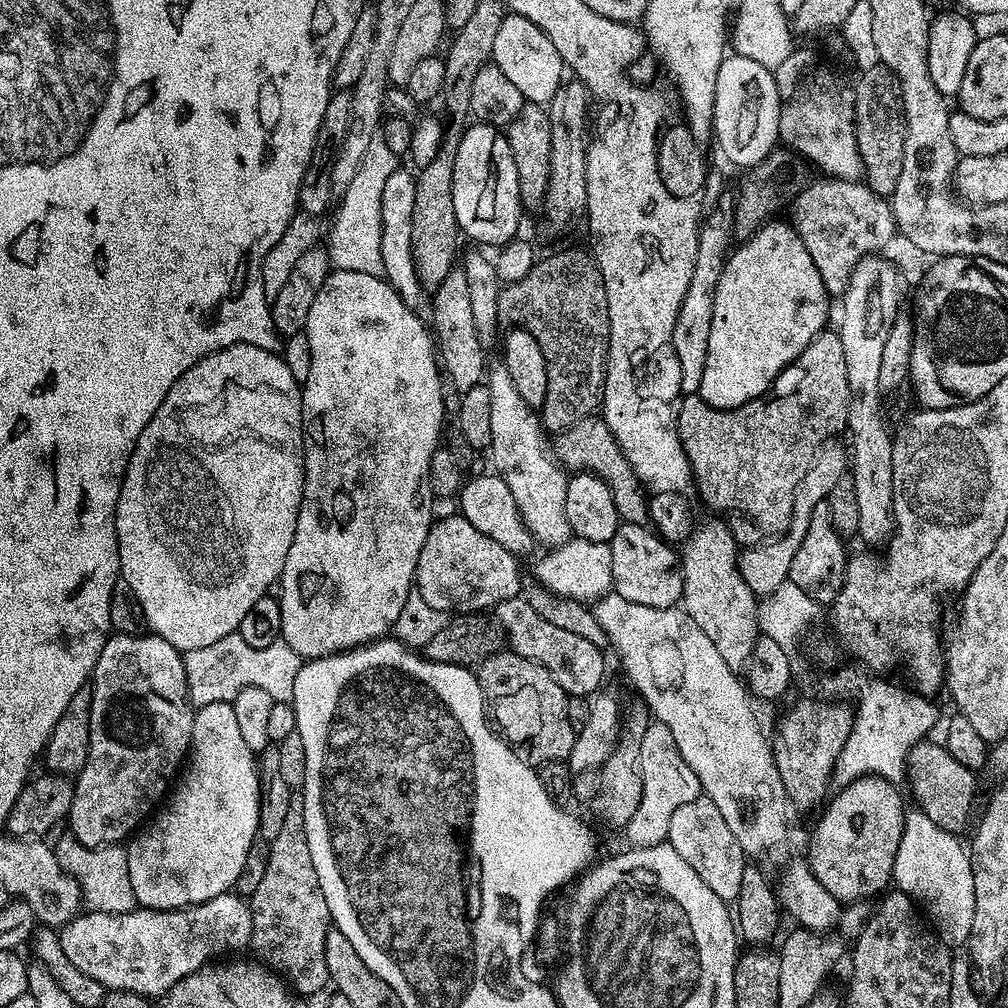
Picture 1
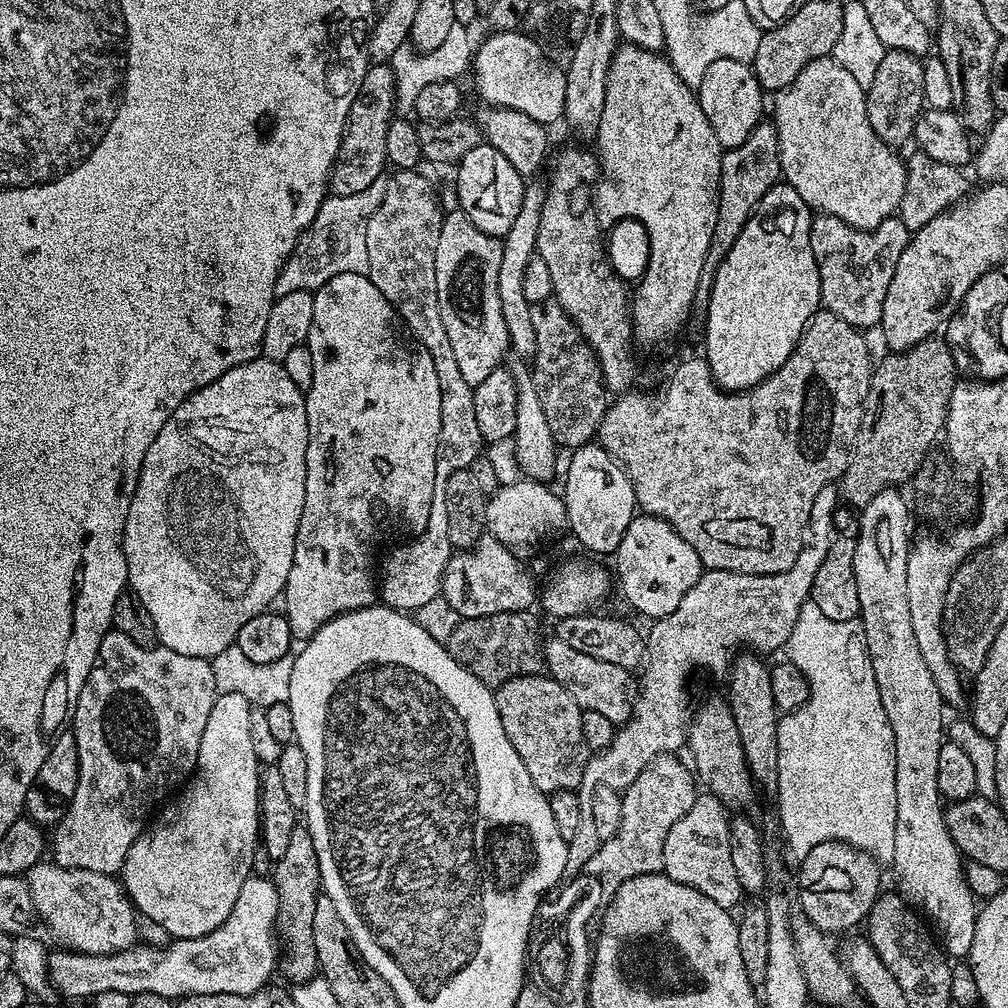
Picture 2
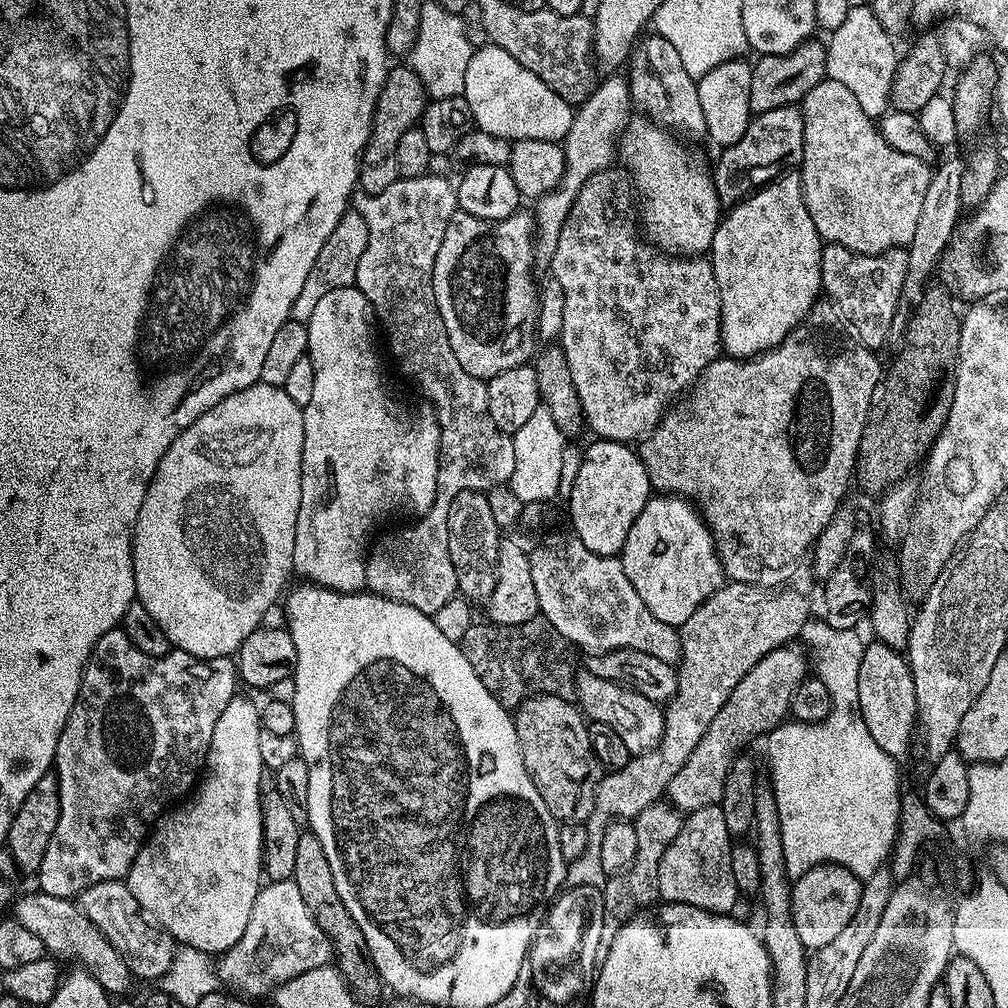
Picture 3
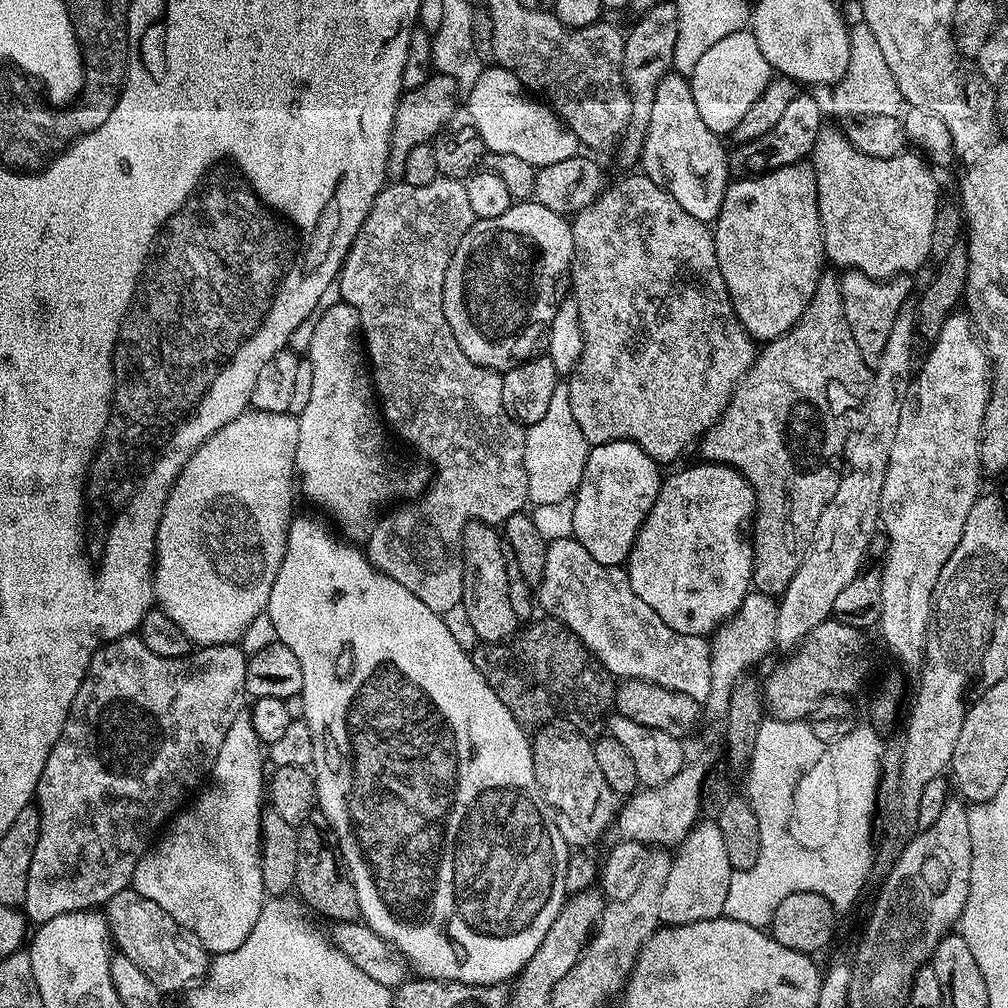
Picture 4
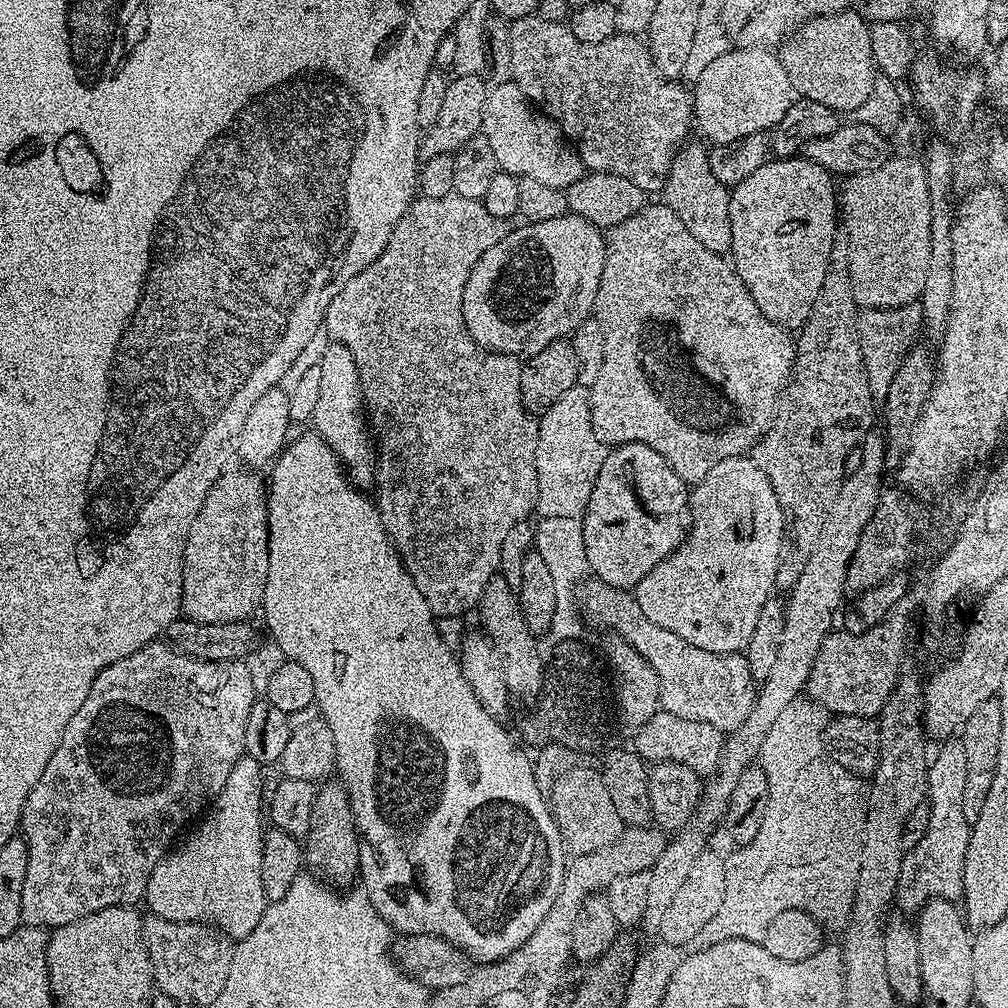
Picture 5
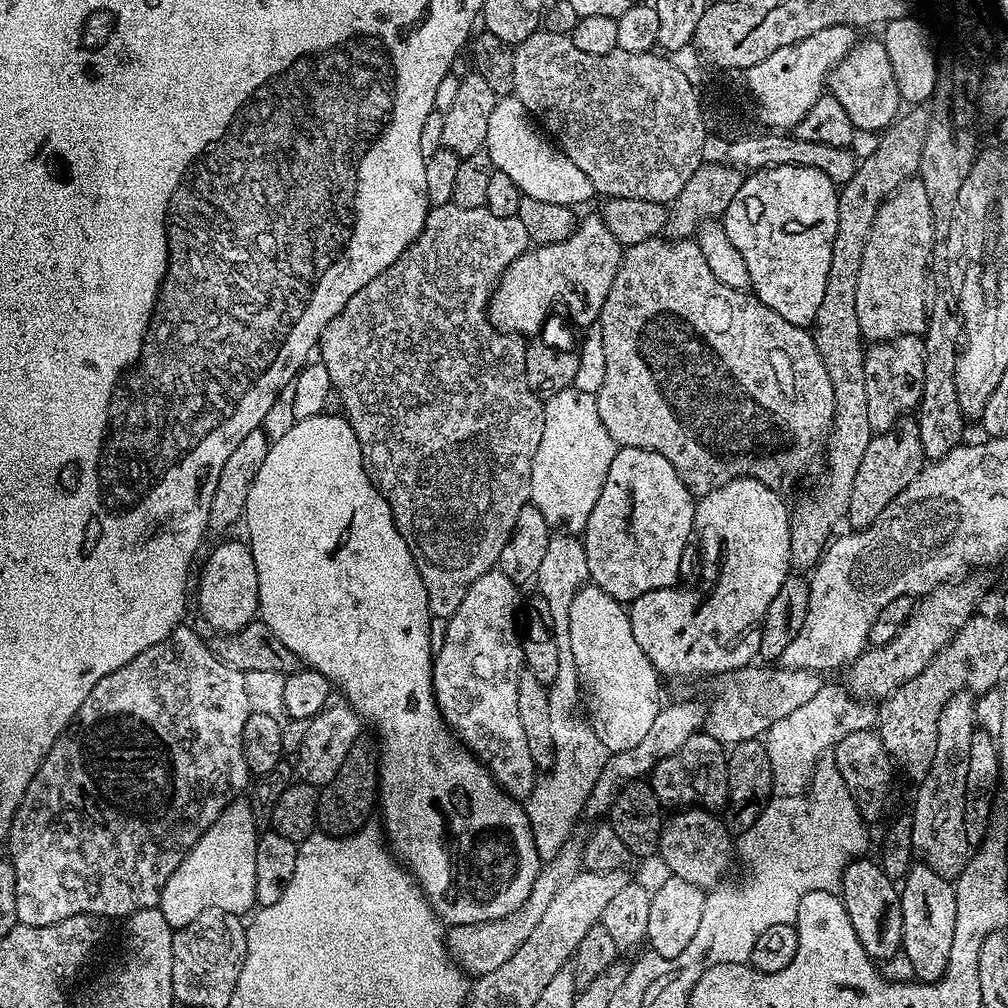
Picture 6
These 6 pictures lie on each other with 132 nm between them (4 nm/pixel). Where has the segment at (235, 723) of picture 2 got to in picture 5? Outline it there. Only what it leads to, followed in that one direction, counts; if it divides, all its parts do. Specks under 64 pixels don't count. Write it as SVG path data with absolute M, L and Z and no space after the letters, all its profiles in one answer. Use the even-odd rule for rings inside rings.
M247 754L236 759L224 788L195 825L196 833L181 848L173 847L168 855L158 862L158 866L154 866L143 894L143 899L148 900L147 911L151 915L167 920L195 920L198 924L207 924L223 932L229 938L248 936L250 930L258 926L266 907L262 890L262 842L265 829L260 828L262 805L266 796L265 793L260 793L260 772L261 764Z

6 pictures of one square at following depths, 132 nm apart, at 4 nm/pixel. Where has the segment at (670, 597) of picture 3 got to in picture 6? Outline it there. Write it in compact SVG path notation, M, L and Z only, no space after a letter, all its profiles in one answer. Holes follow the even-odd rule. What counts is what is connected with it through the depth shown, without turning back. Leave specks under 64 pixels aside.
M738 476L714 490L710 490L710 494L699 497L696 505L695 527L697 529L704 528L704 544L708 547L708 576L712 579L712 589L709 590L708 597L704 597L696 588L673 586L662 590L650 590L650 594L642 594L642 598L631 601L628 608L630 630L634 630L634 642L638 642L638 646L642 646L642 654L646 654L646 658L650 658L650 662L655 666L661 677L708 676L707 678L712 678L722 672L733 672L739 668L747 668L759 657L760 639L762 638L762 626L766 618L766 610L770 610L770 602L774 602L774 594L778 594L782 582L786 582L790 569L793 567L792 551L790 550L790 542L792 541L790 508L784 505L784 500L780 496L783 495L777 489L758 482L752 476Z

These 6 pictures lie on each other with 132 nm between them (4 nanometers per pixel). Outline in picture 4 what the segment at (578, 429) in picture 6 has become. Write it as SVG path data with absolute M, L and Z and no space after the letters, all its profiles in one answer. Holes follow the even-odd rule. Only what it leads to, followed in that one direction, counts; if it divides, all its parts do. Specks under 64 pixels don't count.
M557 383L554 398L550 398L550 406L546 415L538 418L538 422L526 428L526 478L528 479L528 499L533 505L562 502L563 499L575 497L578 486L582 482L584 467L588 461L590 445L582 430L578 430L578 422L574 422L574 410L570 410L570 394L567 383Z

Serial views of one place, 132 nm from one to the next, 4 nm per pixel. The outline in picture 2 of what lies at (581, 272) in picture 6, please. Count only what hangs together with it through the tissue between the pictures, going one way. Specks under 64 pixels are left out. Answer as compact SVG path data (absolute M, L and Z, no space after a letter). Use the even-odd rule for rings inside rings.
M453 210L452 213L449 211L444 217L442 230L438 234L438 250L434 250L434 278L438 282L438 310L442 314L442 326L446 326L446 338L450 338L450 347L454 349L454 358L458 362L458 370L462 373L462 378L466 378L466 382L473 386L484 381L488 375L494 374L494 370L501 367L502 361L510 352L506 334L506 318L502 316L502 301L498 299L498 269L502 267L503 245L504 241L501 237L486 234L486 230L478 230L478 226L474 226L474 222L470 222L470 218L465 212Z

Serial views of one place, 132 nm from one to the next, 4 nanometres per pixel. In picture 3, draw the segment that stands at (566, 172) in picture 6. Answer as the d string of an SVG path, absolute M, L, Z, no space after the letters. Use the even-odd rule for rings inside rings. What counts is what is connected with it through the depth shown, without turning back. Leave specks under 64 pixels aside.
M491 42L473 51L463 95L470 106L473 125L481 132L509 142L526 138L560 142L570 130L573 105L554 94L554 90L550 90L534 70L526 70L514 54L506 54L506 50Z

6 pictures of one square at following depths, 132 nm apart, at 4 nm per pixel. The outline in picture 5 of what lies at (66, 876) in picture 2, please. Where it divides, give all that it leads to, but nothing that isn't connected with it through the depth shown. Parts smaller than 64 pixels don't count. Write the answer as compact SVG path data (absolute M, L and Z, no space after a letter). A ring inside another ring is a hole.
M145 915L142 920L144 945L152 963L154 984L159 991L165 992L175 1000L193 1000L201 1006L211 1005L213 1000L222 994L222 986L226 986L226 977L230 974L233 941L223 932L207 925L198 924L195 920L167 920L161 916Z

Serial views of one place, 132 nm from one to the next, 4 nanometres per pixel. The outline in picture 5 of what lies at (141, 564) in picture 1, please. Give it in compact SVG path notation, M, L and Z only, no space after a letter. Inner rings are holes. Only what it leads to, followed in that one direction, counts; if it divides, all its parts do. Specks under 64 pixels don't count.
M252 470L246 472L228 472L217 475L212 481L212 488L206 494L200 509L188 533L184 539L184 557L182 558L182 612L189 620L198 622L234 622L235 620L247 621L252 611L261 607L264 599L264 583L266 582L266 570L268 569L268 502L266 499L266 484L263 479L259 480Z

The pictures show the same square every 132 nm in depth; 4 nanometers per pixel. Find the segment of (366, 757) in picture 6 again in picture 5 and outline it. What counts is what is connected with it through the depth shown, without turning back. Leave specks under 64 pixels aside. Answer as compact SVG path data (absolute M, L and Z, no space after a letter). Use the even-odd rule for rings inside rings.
M328 778L316 788L314 802L310 806L308 832L302 837L302 860L311 875L332 886L348 886L351 880L357 879L360 870L360 840L356 835L356 823L352 818L350 802L339 779Z

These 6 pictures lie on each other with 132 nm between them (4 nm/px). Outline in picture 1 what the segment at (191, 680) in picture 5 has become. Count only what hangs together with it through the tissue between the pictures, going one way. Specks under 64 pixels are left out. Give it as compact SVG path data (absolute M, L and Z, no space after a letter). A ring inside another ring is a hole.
M109 635L90 677L90 746L86 766L74 780L74 802L66 821L67 827L72 827L69 828L71 836L88 848L102 848L105 844L127 841L165 799L173 783L172 775L181 771L192 747L194 707L188 697L184 657L162 637L144 635Z

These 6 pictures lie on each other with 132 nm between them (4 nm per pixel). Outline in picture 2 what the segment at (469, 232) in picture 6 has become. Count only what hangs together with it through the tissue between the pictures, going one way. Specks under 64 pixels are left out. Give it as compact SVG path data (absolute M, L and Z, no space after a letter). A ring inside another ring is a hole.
M396 170L387 177L388 184L383 185L384 193L382 194L382 202L374 210L374 214L370 218L370 222L366 226L366 255L370 258L370 266L366 275L374 282L374 286L378 286L378 290L382 290L382 294L395 310L397 317L402 321L403 327L409 333L413 332L415 343L419 347L424 348L430 354L430 358L434 358L434 370L438 370L438 386L442 390L442 426L438 434L438 454L436 455L436 482L437 485L443 486L446 478L450 478L450 474L454 474L463 468L471 469L473 462L479 458L485 451L486 442L482 438L482 430L478 430L478 421L474 415L474 394L472 393L473 385L466 382L466 378L462 378L462 373L458 370L458 362L454 358L454 349L450 347L450 338L446 338L446 326L442 326L442 314L438 310L438 282L434 278L434 250L438 250L438 234L442 230L442 222L444 221L445 213L440 212L440 200L436 197L436 192L432 189L432 184L424 176L419 176L419 171L416 170ZM437 494L432 500L432 513L424 533L405 539L393 548L396 549L385 560L383 557L378 568L378 596L387 607L394 608L397 612L412 614L417 608L426 606L426 602L441 595L444 571L454 551L444 519L443 495Z

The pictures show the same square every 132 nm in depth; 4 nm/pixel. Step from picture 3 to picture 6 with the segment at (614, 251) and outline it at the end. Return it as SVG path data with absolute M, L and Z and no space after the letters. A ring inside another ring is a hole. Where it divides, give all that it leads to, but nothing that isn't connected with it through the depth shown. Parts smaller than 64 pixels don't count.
M657 238L627 245L620 257L620 269L614 278L614 286L610 286L610 294L600 311L598 326L602 330L606 354L606 379L594 393L602 426L606 426L610 438L620 448L637 448L662 454L662 458L674 466L693 497L710 494L710 490L738 476L752 476L766 486L785 490L799 476L806 475L819 460L821 463L825 459L832 423L836 421L836 391L822 354L818 354L813 333L808 328L794 326L794 322L786 322L782 314L770 310L770 306L763 304L755 294L718 282L710 266L706 266L706 258L702 258L702 250L695 239Z

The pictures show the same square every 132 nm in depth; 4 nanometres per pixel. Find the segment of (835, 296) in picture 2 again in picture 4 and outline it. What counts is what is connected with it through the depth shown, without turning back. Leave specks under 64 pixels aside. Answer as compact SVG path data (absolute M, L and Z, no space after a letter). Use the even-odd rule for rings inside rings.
M848 270L840 276L842 290L842 310L846 310L846 322L850 322L850 334L854 334L854 346L858 346L858 354L869 366L875 366L878 358L882 358L882 350L886 350L886 338L890 338L890 330L894 326L894 318L909 303L907 279L893 278L887 283L874 280L857 272Z

